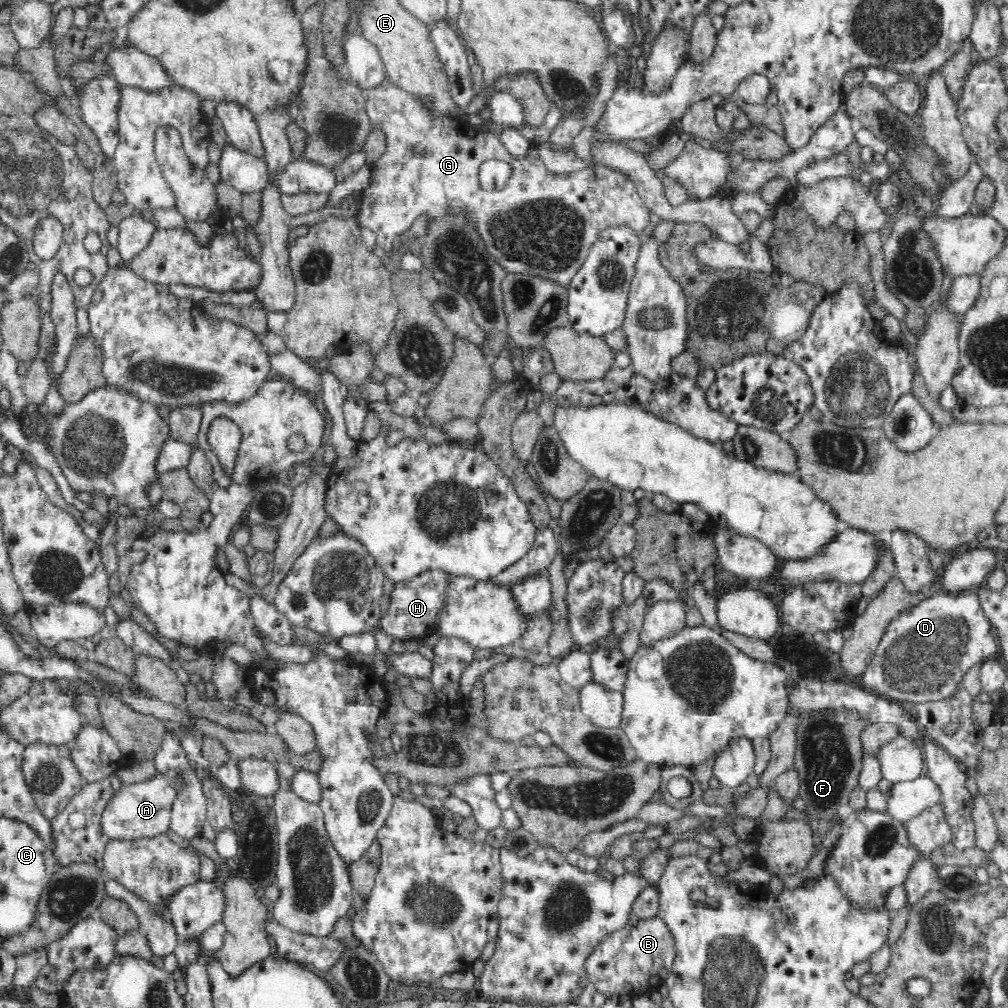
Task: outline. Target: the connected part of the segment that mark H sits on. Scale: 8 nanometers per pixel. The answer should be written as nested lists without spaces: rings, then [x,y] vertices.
[[[426,569],[409,579],[395,582],[388,611],[380,621],[380,632],[404,644],[426,636],[443,636],[440,614],[446,608],[446,588],[451,575],[454,574],[442,569]]]

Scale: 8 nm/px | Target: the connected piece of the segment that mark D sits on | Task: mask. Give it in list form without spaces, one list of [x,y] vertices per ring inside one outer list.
[[[974,588],[961,591],[933,591],[927,595],[923,595],[920,602],[900,609],[899,613],[894,615],[885,624],[874,657],[872,658],[870,664],[868,664],[866,671],[862,674],[862,678],[860,678],[860,684],[858,684],[858,686],[862,688],[862,691],[866,691],[870,693],[870,695],[884,697],[884,699],[888,699],[896,703],[912,702],[914,706],[917,704],[927,704],[926,702],[938,702],[938,700],[948,700],[952,698],[952,696],[956,695],[958,690],[961,689],[963,677],[966,675],[966,672],[969,672],[970,668],[973,668],[973,666],[976,666],[979,662],[986,660],[986,658],[998,655],[998,641],[996,641],[996,638],[992,633],[990,623],[987,622],[987,618],[983,615],[983,610],[981,604],[979,603],[983,594],[983,591],[978,591]]]

